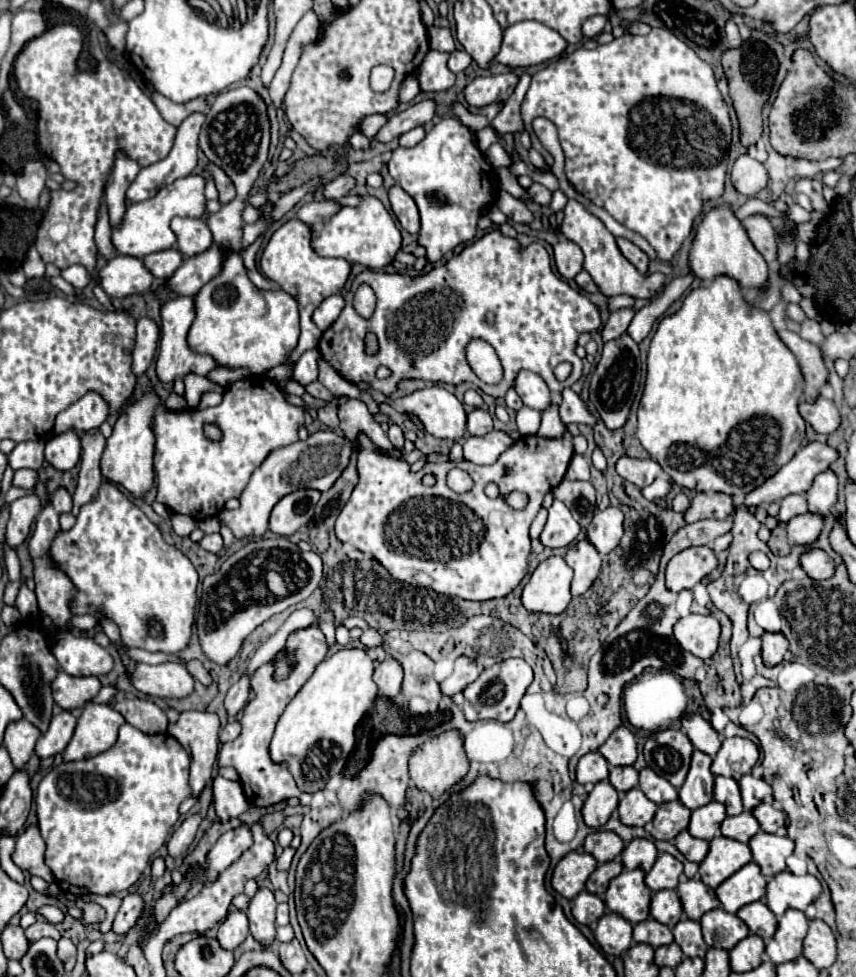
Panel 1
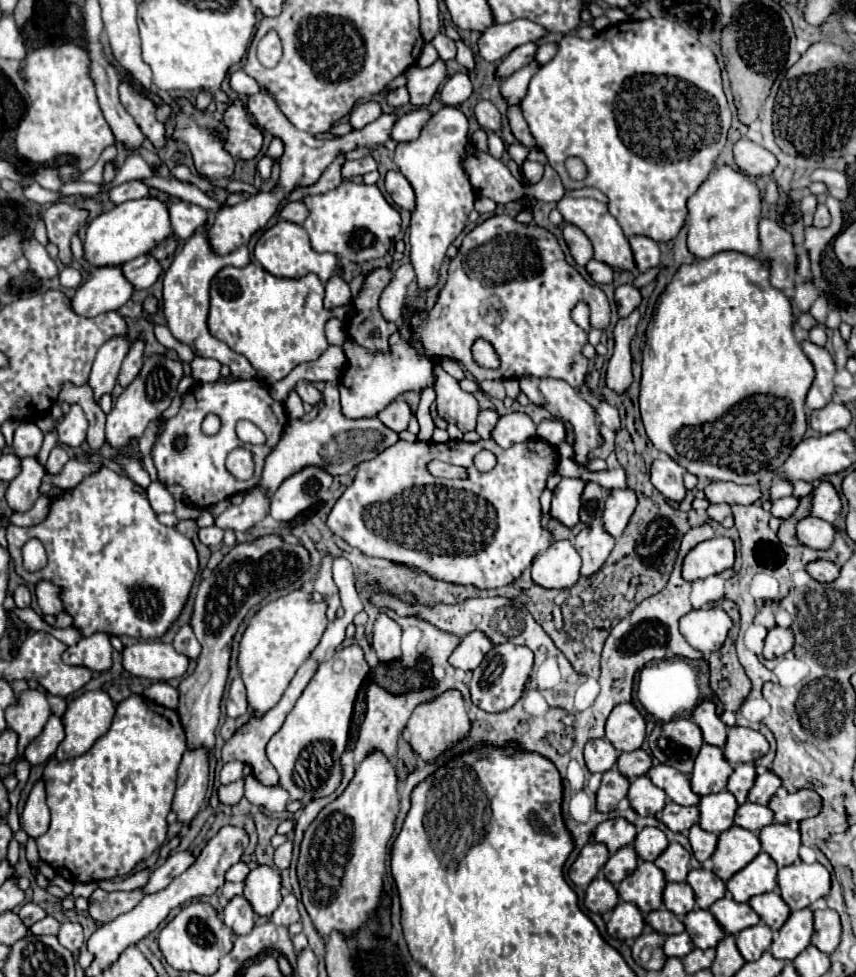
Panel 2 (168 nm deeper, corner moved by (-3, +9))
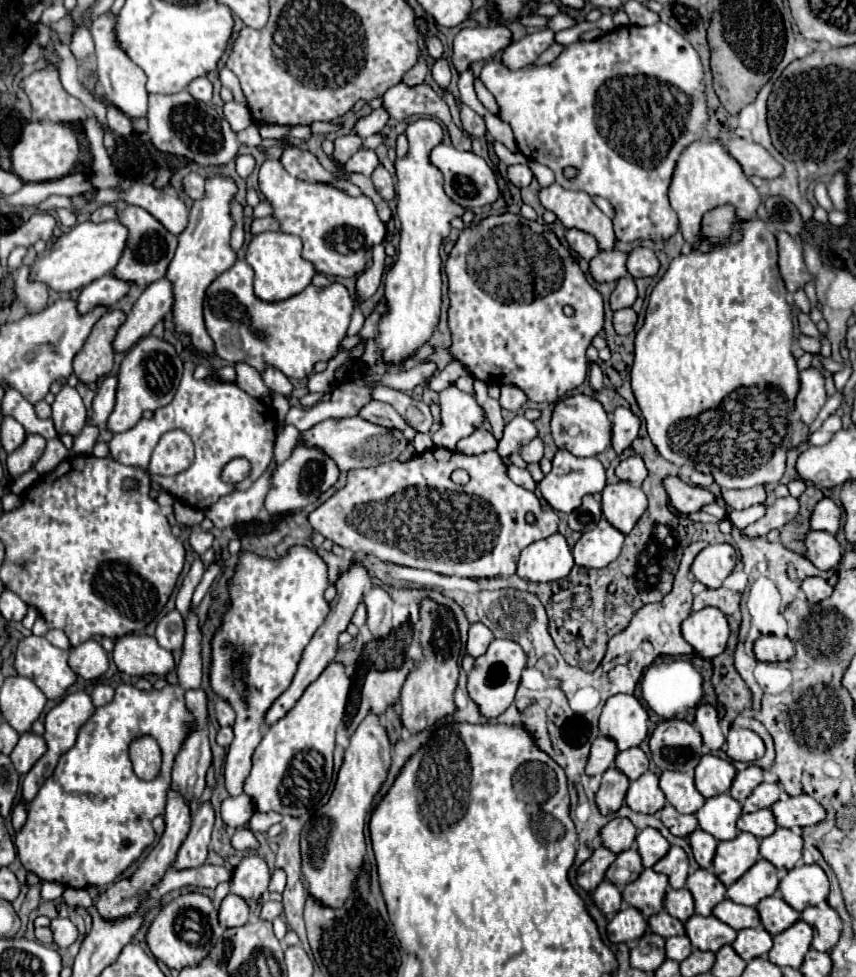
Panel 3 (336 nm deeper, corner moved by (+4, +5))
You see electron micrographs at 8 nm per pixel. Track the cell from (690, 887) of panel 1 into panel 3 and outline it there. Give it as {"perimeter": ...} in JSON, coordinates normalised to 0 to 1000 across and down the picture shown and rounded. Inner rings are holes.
{"perimeter":[[[813,890],[804,897],[801,909],[811,919],[811,929],[818,938],[829,938],[832,929],[848,919],[848,907],[827,890]]]}

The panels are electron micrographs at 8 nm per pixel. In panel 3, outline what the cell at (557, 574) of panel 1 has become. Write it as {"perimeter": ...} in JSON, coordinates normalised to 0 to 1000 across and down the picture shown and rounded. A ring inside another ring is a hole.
{"perimeter":[[[647,547],[610,563],[605,590],[617,596],[652,596],[666,588],[668,579],[671,571],[659,549]]]}

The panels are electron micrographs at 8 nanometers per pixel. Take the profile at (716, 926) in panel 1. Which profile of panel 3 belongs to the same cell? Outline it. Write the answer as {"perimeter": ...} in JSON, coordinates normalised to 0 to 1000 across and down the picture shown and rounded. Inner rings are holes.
{"perimeter":[[[846,919],[834,931],[832,936],[843,942],[846,946],[850,946],[857,952],[867,952],[867,950],[886,950],[890,948],[886,944],[886,933],[883,929],[876,927],[867,927],[867,925],[857,925],[853,919]]]}

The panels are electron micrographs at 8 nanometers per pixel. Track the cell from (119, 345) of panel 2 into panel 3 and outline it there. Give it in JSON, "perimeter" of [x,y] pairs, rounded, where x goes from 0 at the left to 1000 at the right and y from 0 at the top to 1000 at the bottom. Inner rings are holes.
{"perimeter":[[[194,285],[171,293],[166,303],[157,309],[147,321],[145,332],[136,338],[131,348],[133,360],[150,360],[164,346],[173,344],[175,338],[201,317],[201,295]]]}

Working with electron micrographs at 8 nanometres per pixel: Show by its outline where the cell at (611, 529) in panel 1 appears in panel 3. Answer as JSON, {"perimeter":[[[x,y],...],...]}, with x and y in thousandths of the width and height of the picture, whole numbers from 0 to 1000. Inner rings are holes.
{"perimeter":[[[736,493],[708,495],[703,502],[703,526],[727,547],[734,547],[741,540],[752,522],[755,508]]]}

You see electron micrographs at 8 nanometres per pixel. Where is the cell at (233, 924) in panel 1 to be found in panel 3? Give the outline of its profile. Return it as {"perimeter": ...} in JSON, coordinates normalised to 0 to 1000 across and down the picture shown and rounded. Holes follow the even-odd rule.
{"perimeter":[[[266,915],[259,921],[259,927],[255,931],[255,942],[262,950],[285,948],[285,946],[290,946],[290,940],[292,940],[292,929],[290,929],[287,921],[283,921],[276,915]]]}

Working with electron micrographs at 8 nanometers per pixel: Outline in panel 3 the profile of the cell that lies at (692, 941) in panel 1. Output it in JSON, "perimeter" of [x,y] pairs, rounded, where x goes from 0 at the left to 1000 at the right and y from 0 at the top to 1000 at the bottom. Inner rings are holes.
{"perimeter":[[[811,936],[799,944],[799,950],[801,950],[801,958],[806,960],[808,968],[815,972],[836,974],[841,968],[855,966],[860,960],[860,954],[834,938]]]}

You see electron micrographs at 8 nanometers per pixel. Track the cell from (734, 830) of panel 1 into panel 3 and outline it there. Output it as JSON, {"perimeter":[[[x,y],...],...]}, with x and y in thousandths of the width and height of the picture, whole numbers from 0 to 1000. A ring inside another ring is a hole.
{"perimeter":[[[886,829],[886,831],[879,831],[879,833],[867,833],[862,837],[860,845],[862,845],[862,850],[876,852],[883,858],[900,856],[907,850],[907,841],[904,841],[904,835],[902,835],[900,829]]]}

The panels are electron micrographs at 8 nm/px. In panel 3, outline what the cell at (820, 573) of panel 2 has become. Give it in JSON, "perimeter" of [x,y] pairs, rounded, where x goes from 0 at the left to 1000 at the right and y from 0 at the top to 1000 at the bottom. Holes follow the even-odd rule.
{"perimeter":[[[953,590],[942,592],[937,596],[937,604],[939,604],[944,616],[958,616],[958,614],[963,614],[963,612],[967,612],[972,608],[972,600],[967,598],[967,594],[953,592]]]}

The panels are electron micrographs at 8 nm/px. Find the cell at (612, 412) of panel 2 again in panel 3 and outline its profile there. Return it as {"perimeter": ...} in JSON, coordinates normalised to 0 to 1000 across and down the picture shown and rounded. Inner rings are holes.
{"perimeter":[[[720,418],[715,422],[715,459],[727,465],[745,445],[748,430],[736,418]]]}

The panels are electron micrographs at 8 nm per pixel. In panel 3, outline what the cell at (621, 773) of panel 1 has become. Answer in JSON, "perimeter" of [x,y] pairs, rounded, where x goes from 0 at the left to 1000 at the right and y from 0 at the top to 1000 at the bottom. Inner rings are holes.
{"perimeter":[[[736,766],[731,770],[722,770],[720,786],[727,792],[731,792],[736,798],[743,798],[757,788],[757,774],[748,766]]]}

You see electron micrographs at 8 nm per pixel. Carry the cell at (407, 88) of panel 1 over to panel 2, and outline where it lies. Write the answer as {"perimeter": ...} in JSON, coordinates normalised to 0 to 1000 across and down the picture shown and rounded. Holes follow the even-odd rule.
{"perimeter":[[[471,88],[471,90],[464,90],[464,92],[459,92],[459,94],[452,96],[452,106],[454,106],[457,111],[468,111],[468,108],[473,108],[475,104],[478,104],[478,94],[475,94],[473,88]]]}

